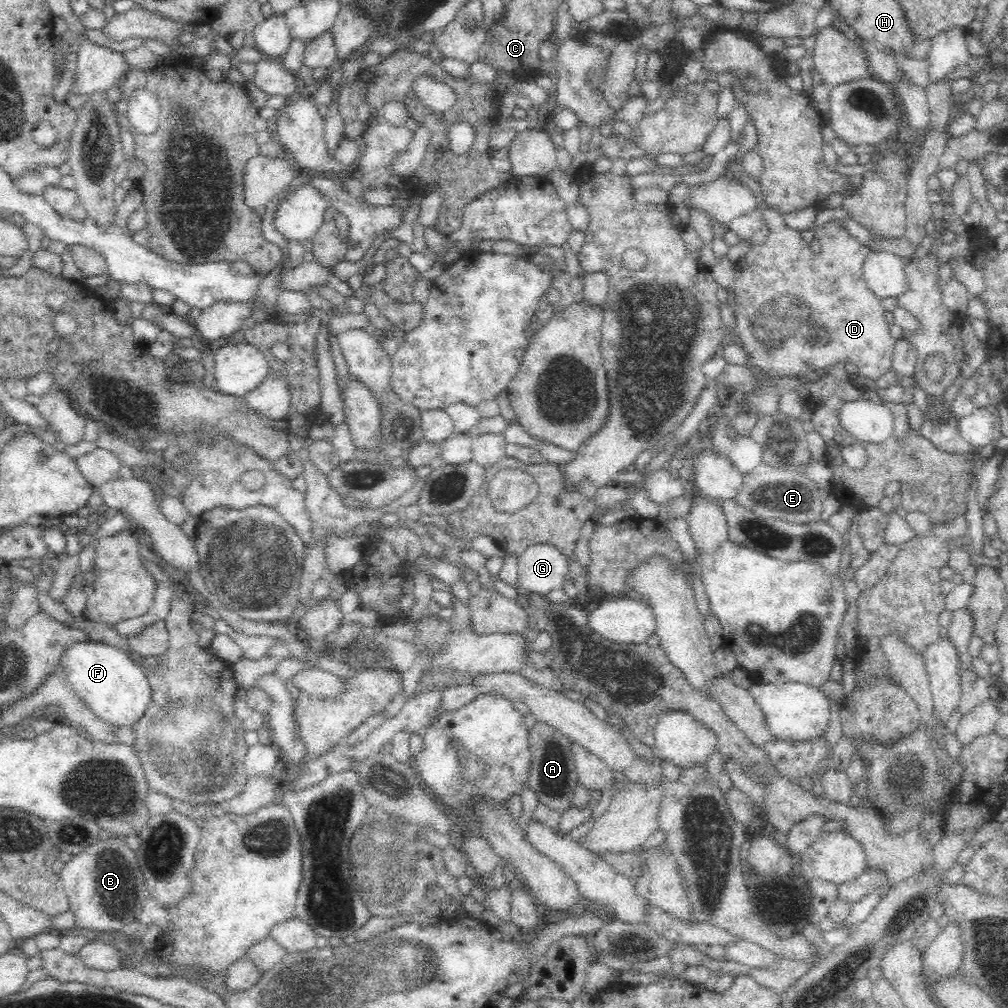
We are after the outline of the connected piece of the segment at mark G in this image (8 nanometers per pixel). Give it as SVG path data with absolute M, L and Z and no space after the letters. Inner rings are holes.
M534 544L530 546L522 557L518 557L518 586L526 592L546 595L551 591L563 588L568 581L569 567L566 556L552 546L552 544Z

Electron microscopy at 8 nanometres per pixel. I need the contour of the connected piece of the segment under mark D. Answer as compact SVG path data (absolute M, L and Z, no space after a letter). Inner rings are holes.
M761 208L761 211L765 227L768 228L768 237L765 238L764 242L758 245L752 245L744 257L735 262L736 270L734 284L732 284L732 291L735 296L734 304L732 304L736 317L735 330L739 336L739 344L742 345L742 348L744 348L749 358L751 358L751 364L755 366L754 370L758 376L758 381L762 381L762 376L760 376L760 370L762 370L762 368L764 368L764 370L770 370L772 374L778 374L778 376L798 378L799 376L804 376L802 374L806 374L806 372L814 372L819 368L827 369L837 362L856 364L858 374L875 381L878 381L884 376L891 375L892 355L897 339L893 339L890 336L890 317L888 311L882 306L882 299L870 291L870 287L866 284L862 274L862 264L864 264L866 258L868 258L868 254L871 252L870 248L854 238L847 230L844 230L841 227L841 221L830 221L828 224L817 226L815 229L816 239L820 245L820 252L816 254L810 250L810 247L800 236L800 232L786 226L782 212L773 208Z

